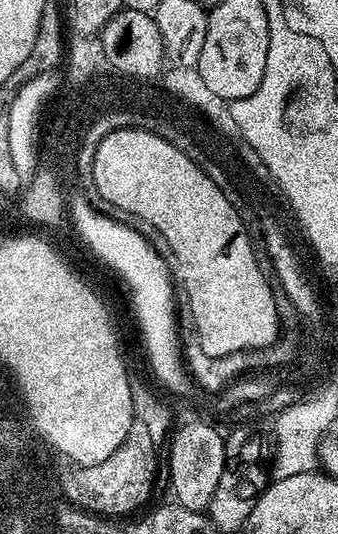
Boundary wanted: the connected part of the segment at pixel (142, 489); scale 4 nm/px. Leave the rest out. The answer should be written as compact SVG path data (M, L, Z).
M133 419L130 434L126 434L122 446L118 446L106 462L98 462L85 472L67 474L64 488L73 500L93 508L97 517L124 516L127 512L136 512L152 496L152 487L156 484L156 452L158 446L154 438L150 438L146 426L142 426L140 420Z

